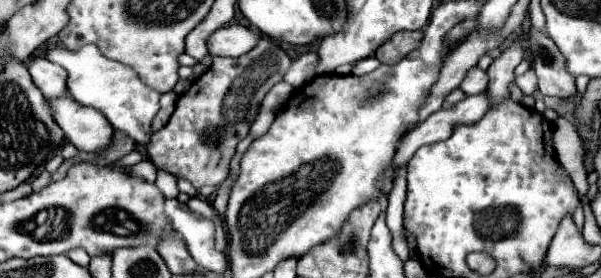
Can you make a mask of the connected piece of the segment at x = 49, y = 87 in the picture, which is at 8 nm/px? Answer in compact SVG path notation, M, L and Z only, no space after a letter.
M30 58L26 62L28 70L30 70L30 76L32 76L32 82L40 88L40 92L52 100L52 98L58 98L58 96L64 96L68 94L66 92L66 70L46 58Z

